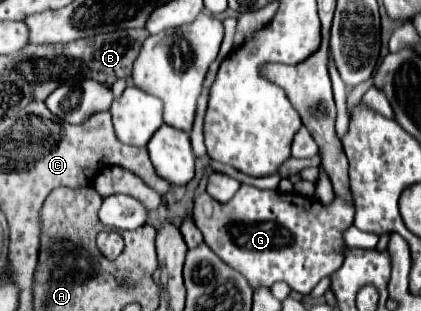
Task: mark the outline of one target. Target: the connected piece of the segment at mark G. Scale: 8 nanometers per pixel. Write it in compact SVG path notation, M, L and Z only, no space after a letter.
M241 185L237 197L233 197L229 203L219 203L207 193L201 193L195 199L193 221L203 233L205 243L211 247L211 251L231 269L239 271L249 281L253 291L259 287L271 287L277 281L285 281L293 291L309 295L323 277L329 277L341 267L345 259L343 233L353 225L353 209L345 205L345 201L337 201L337 197L329 207L323 207L317 199L303 197L295 191L281 193L279 189L271 191Z

